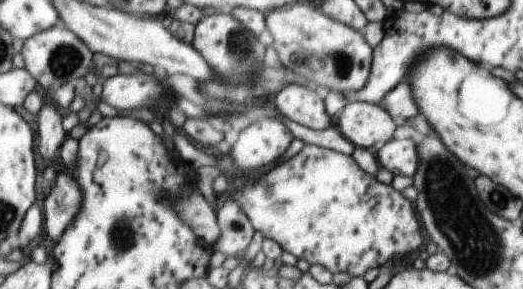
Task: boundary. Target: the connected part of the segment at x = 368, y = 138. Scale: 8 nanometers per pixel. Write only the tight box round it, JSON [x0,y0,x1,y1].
[336,101,396,153]

